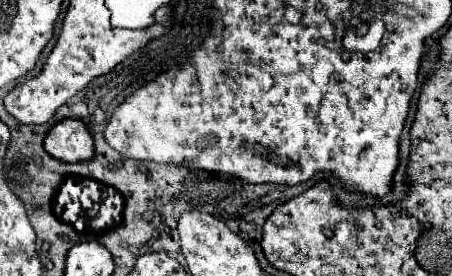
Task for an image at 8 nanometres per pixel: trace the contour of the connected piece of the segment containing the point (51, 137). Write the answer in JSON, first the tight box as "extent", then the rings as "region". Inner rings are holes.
{"extent":[44,119,94,163],"region":[[[64,119],[56,123],[46,139],[44,149],[66,163],[80,163],[94,159],[94,139],[90,129],[80,119]]]}

